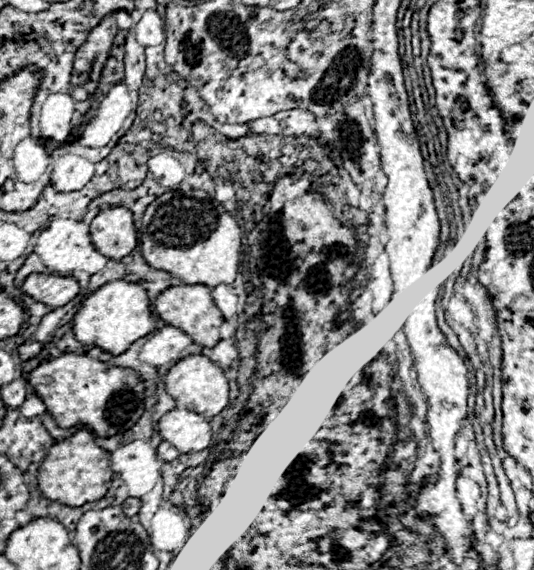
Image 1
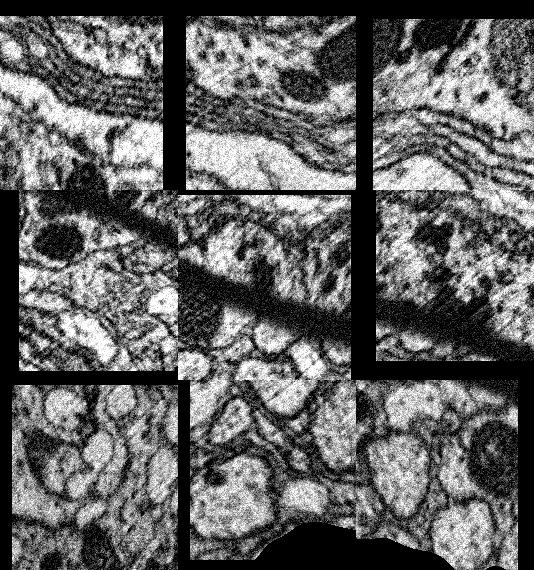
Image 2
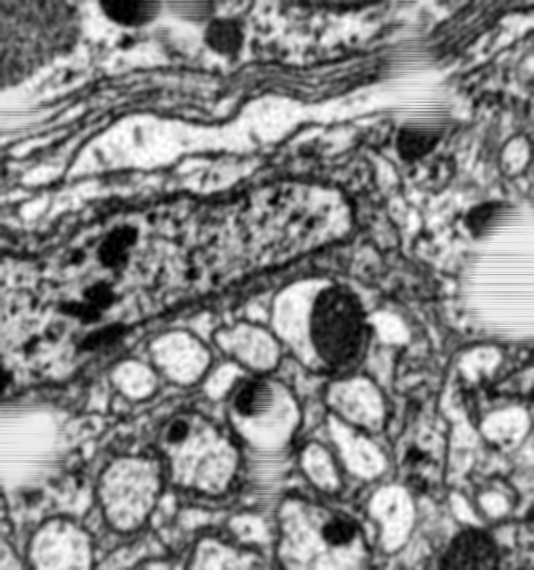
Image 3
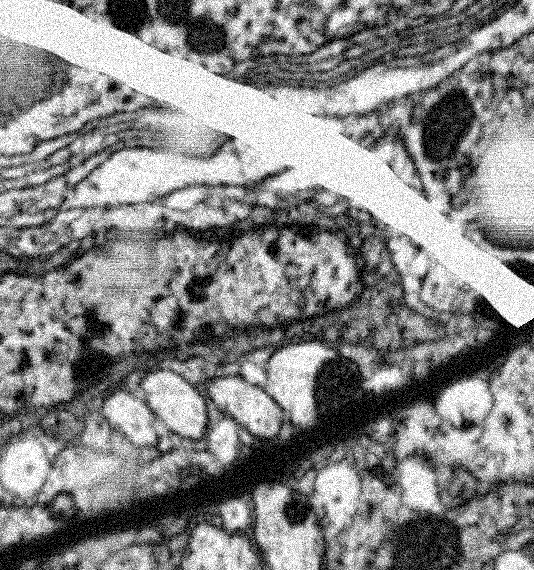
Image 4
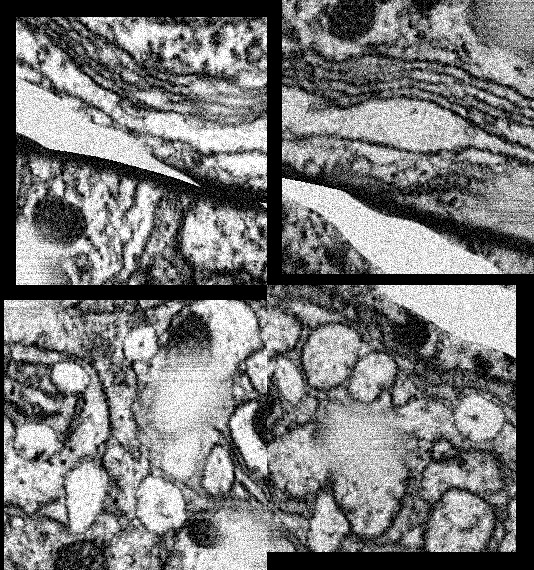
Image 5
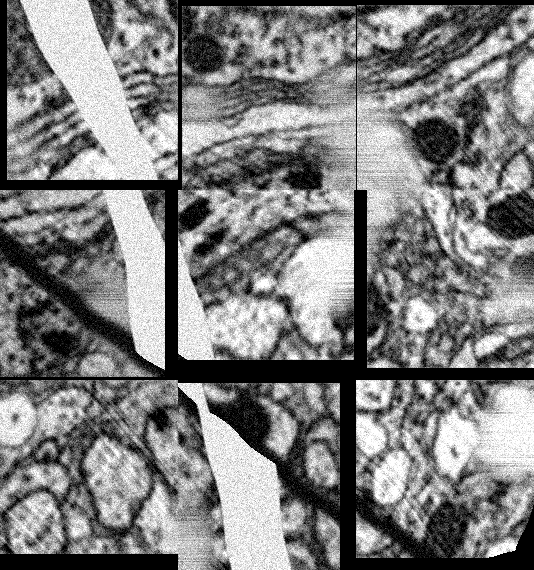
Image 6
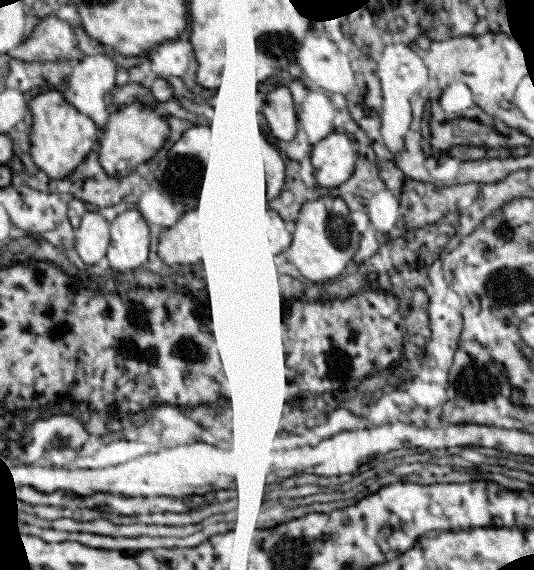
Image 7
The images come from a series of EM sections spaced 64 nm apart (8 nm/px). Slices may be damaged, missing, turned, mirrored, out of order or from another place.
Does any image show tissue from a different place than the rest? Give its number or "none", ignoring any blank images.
none

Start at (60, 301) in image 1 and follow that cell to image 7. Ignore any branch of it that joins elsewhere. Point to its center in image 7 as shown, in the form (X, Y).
(278, 109)

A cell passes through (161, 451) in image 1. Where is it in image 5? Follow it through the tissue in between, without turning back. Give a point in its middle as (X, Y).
(382, 404)

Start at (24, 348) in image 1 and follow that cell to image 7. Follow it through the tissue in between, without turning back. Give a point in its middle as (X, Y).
(161, 91)

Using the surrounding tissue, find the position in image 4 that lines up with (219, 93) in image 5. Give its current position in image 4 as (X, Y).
(341, 51)

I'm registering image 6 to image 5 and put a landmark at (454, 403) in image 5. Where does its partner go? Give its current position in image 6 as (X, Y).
(36, 401)

